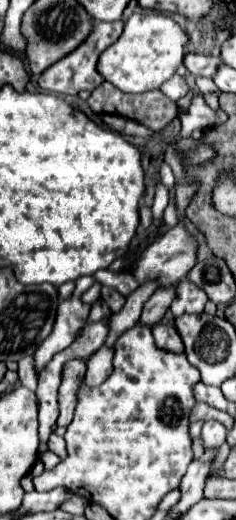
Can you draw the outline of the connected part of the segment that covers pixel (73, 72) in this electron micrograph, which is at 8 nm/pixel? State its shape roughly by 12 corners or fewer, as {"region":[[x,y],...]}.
{"region":[[94,22],[86,40],[38,76],[42,90],[92,92],[98,58],[124,22]]}

